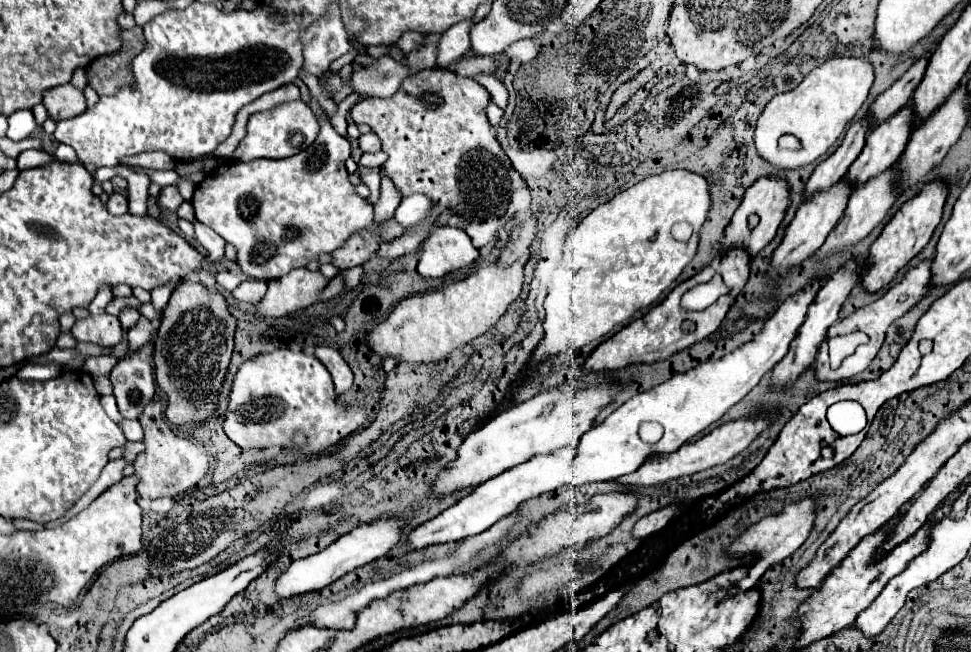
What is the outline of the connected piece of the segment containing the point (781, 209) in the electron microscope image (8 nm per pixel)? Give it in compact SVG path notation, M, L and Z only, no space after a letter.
M761 176L761 180L757 180L753 186L747 188L747 192L745 192L745 196L743 196L743 200L741 200L741 206L737 208L737 212L735 212L735 216L733 216L733 220L731 220L731 224L729 224L727 230L725 230L725 238L723 238L723 248L721 248L721 252L723 252L725 248L745 246L747 252L749 252L751 256L755 256L761 248L765 248L765 246L775 238L777 228L779 228L779 224L781 224L783 218L785 218L785 212L787 212L787 206L789 206L789 204L791 204L791 192L789 192L787 180L777 178L777 176Z

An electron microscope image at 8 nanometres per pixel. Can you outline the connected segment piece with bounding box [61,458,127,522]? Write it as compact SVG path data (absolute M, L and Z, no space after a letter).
M119 458L119 460L111 460L111 462L107 462L105 464L105 468L103 468L103 472L101 472L101 476L99 476L99 480L89 488L89 492L61 518L63 522L65 520L69 520L69 518L73 518L75 514L79 514L83 508L87 508L101 492L105 492L109 486L113 486L115 482L119 482L121 478L123 478L123 468L127 466L127 460L123 460L123 458Z

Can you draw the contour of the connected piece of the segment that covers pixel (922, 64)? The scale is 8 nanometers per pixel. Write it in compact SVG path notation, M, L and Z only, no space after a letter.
M923 56L921 60L917 60L891 88L887 88L873 102L873 106L869 108L869 112L877 118L877 122L887 120L889 116L893 116L893 112L897 112L901 106L905 106L911 100L917 84L921 82L921 78L925 74L927 64L929 64L929 58L927 56Z

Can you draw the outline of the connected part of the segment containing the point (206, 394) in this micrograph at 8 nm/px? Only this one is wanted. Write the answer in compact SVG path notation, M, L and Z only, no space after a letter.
M183 280L171 294L161 326L157 330L157 340L155 340L155 352L153 352L153 362L155 362L155 380L157 386L167 394L167 420L175 426L189 426L195 428L201 422L207 422L213 418L213 412L219 404L219 390L223 386L231 354L233 354L233 336L235 336L235 326L237 320L235 316L229 314L225 298L217 290L205 288L201 282L191 282Z

